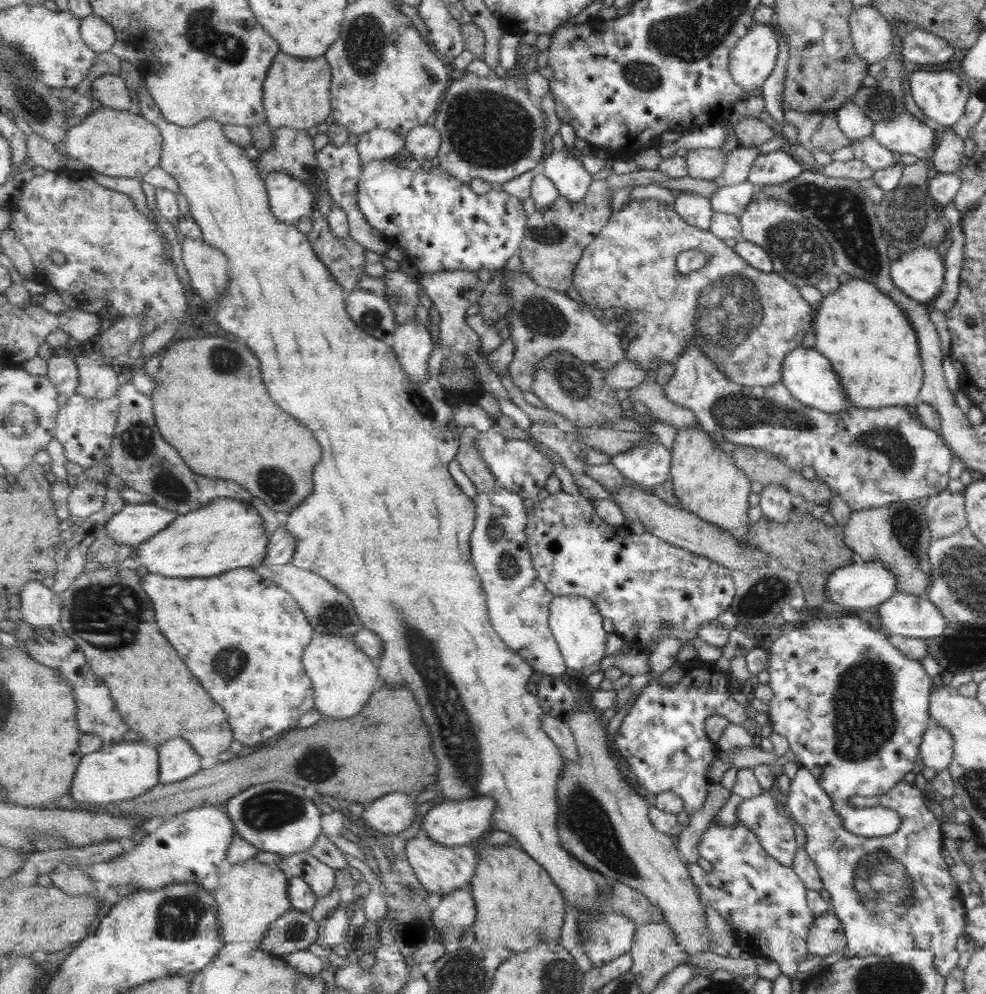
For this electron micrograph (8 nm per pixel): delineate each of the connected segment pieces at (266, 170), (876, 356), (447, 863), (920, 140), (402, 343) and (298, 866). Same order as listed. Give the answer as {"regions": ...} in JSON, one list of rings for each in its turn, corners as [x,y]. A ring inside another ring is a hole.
{"regions":[[[[286,127],[274,129],[273,138],[275,138],[275,148],[266,153],[262,152],[260,159],[256,161],[264,176],[283,171],[283,173],[289,173],[291,177],[297,177],[297,181],[305,181],[312,188],[312,193],[316,198],[329,197],[327,174],[317,164],[316,154],[318,152],[313,148],[313,138],[308,136],[305,130]]],[[[852,278],[845,284],[841,283],[831,294],[823,297],[821,301],[818,302],[817,306],[814,307],[813,315],[812,325],[815,330],[813,349],[820,352],[829,360],[831,368],[836,372],[839,378],[841,389],[843,389],[843,393],[846,394],[852,406],[861,409],[877,409],[890,406],[903,407],[915,402],[915,397],[922,386],[922,366],[918,355],[916,334],[906,314],[900,308],[897,308],[897,305],[888,296],[885,296],[883,292],[879,292],[869,281],[861,280],[860,278]]],[[[425,834],[417,836],[406,843],[407,861],[411,863],[417,878],[431,894],[451,894],[458,888],[465,888],[471,884],[476,875],[477,866],[480,864],[480,854],[473,844],[465,846],[445,846],[431,840]]],[[[904,111],[892,121],[875,123],[870,135],[883,148],[895,155],[908,154],[929,162],[935,149],[935,133],[926,123]]],[[[419,317],[398,325],[393,347],[404,371],[413,381],[427,381],[430,377],[430,358],[436,344]]],[[[310,851],[295,853],[285,856],[279,863],[275,864],[289,876],[298,876],[304,878],[315,893],[320,896],[326,894],[329,896],[331,890],[336,890],[336,870],[321,863]]]]}

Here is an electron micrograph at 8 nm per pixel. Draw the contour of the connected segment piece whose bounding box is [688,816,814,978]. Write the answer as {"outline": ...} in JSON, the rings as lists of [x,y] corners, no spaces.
{"outline":[[[710,818],[707,828],[701,833],[699,852],[701,858],[712,865],[711,870],[703,870],[699,864],[689,864],[689,873],[693,874],[697,888],[700,888],[701,904],[717,911],[732,927],[734,944],[739,946],[744,955],[767,958],[777,964],[780,973],[791,978],[797,972],[797,963],[806,949],[806,936],[814,916],[806,905],[806,888],[793,873],[790,867],[785,867],[773,860],[760,844],[759,837],[752,829],[745,828],[738,820],[734,827],[721,827]]]}

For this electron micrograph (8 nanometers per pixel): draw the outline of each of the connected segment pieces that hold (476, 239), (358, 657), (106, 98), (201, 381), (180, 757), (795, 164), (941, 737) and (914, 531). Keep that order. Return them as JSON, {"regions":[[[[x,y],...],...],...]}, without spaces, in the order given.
{"regions":[[[[413,157],[405,158],[404,162],[391,162],[391,159],[378,158],[364,164],[358,199],[366,218],[383,233],[390,246],[405,250],[405,263],[416,266],[420,274],[460,270],[477,272],[481,268],[494,273],[505,268],[511,256],[519,254],[528,226],[523,200],[505,189],[491,189],[487,194],[477,194],[471,185],[459,181],[441,166],[425,172],[421,162]]],[[[331,634],[315,635],[312,643],[305,650],[305,670],[312,677],[316,693],[316,708],[325,718],[345,718],[357,716],[373,694],[386,686],[380,675],[377,661],[369,657],[352,639]]],[[[109,73],[96,78],[92,82],[91,92],[101,106],[119,111],[138,112],[139,110],[139,108],[135,108],[133,100],[129,96],[129,88],[120,75]]],[[[195,338],[180,340],[174,345],[168,347],[163,356],[159,357],[160,368],[154,376],[157,386],[152,392],[151,397],[155,401],[156,425],[160,428],[161,434],[165,440],[169,441],[179,452],[181,456],[185,456],[185,462],[193,472],[201,472],[203,476],[217,476],[217,478],[229,478],[229,480],[237,480],[237,484],[249,488],[249,492],[253,492],[255,496],[259,496],[265,504],[271,506],[271,510],[275,512],[291,512],[293,508],[301,506],[301,502],[313,494],[313,468],[315,464],[321,460],[321,446],[315,440],[314,432],[311,432],[307,426],[299,424],[299,420],[295,420],[291,414],[287,414],[283,408],[279,408],[277,402],[271,400],[267,386],[261,378],[262,364],[259,358],[243,344],[239,342],[231,342],[227,338]]],[[[181,737],[168,740],[157,749],[160,752],[160,782],[163,784],[185,780],[207,764],[190,742]]],[[[774,151],[769,154],[759,154],[755,158],[747,174],[746,182],[756,188],[777,186],[797,178],[801,172],[798,159],[791,152]]],[[[929,724],[929,728],[925,730],[921,739],[918,746],[918,761],[935,771],[945,770],[952,757],[953,737],[951,733],[943,727]]],[[[917,499],[906,500],[879,508],[851,510],[843,526],[844,543],[855,553],[856,560],[880,560],[897,579],[895,592],[917,597],[925,597],[930,578],[927,549],[931,538],[922,512]]]]}

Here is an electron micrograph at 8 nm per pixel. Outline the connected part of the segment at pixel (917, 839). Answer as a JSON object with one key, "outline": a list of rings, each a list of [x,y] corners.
{"outline":[[[799,766],[795,772],[793,778],[789,781],[789,789],[787,790],[787,795],[780,797],[784,801],[785,814],[790,815],[805,833],[805,842],[803,845],[803,850],[807,853],[807,856],[813,861],[815,869],[819,874],[822,888],[828,892],[830,898],[829,911],[832,912],[842,924],[841,928],[844,932],[844,946],[855,952],[855,956],[864,957],[869,955],[877,956],[887,956],[888,954],[897,953],[901,950],[907,950],[909,948],[919,948],[921,950],[927,950],[933,953],[933,966],[935,970],[943,977],[949,974],[950,970],[953,970],[957,964],[957,959],[959,952],[955,949],[955,942],[957,938],[961,936],[964,932],[964,911],[965,908],[962,905],[962,895],[957,889],[956,882],[949,876],[949,866],[943,861],[943,856],[941,855],[942,844],[941,840],[943,838],[941,830],[939,829],[940,819],[938,817],[938,812],[934,811],[933,808],[928,808],[923,803],[922,790],[917,789],[913,783],[904,783],[903,781],[898,782],[894,785],[891,790],[888,790],[885,794],[879,796],[852,796],[850,799],[851,804],[857,807],[872,807],[872,806],[884,806],[885,808],[890,808],[897,813],[900,823],[898,829],[893,832],[893,834],[888,834],[887,836],[878,837],[863,837],[857,836],[855,832],[845,830],[843,825],[840,823],[840,818],[838,814],[832,809],[832,802],[829,796],[825,794],[825,791],[817,784],[817,780],[813,778],[813,775],[805,770],[803,767]]]}

